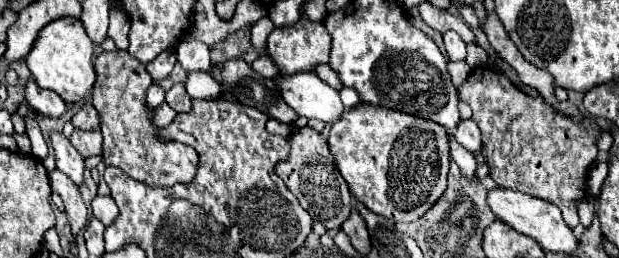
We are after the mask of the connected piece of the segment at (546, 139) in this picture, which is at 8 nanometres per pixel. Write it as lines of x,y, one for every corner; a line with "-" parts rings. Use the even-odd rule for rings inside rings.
488,67
472,69
464,85
460,87
460,99
470,105
472,119
482,131
482,155
486,165
490,167
490,177
498,183
498,187
522,191
554,203
562,211
566,225
574,229
580,223
576,215
576,205
586,197
586,179
598,155
596,139
600,127
588,115
576,123
572,117
556,113
554,107
550,107
550,103
544,103
542,97
526,95
518,87
514,87
506,75
496,73

